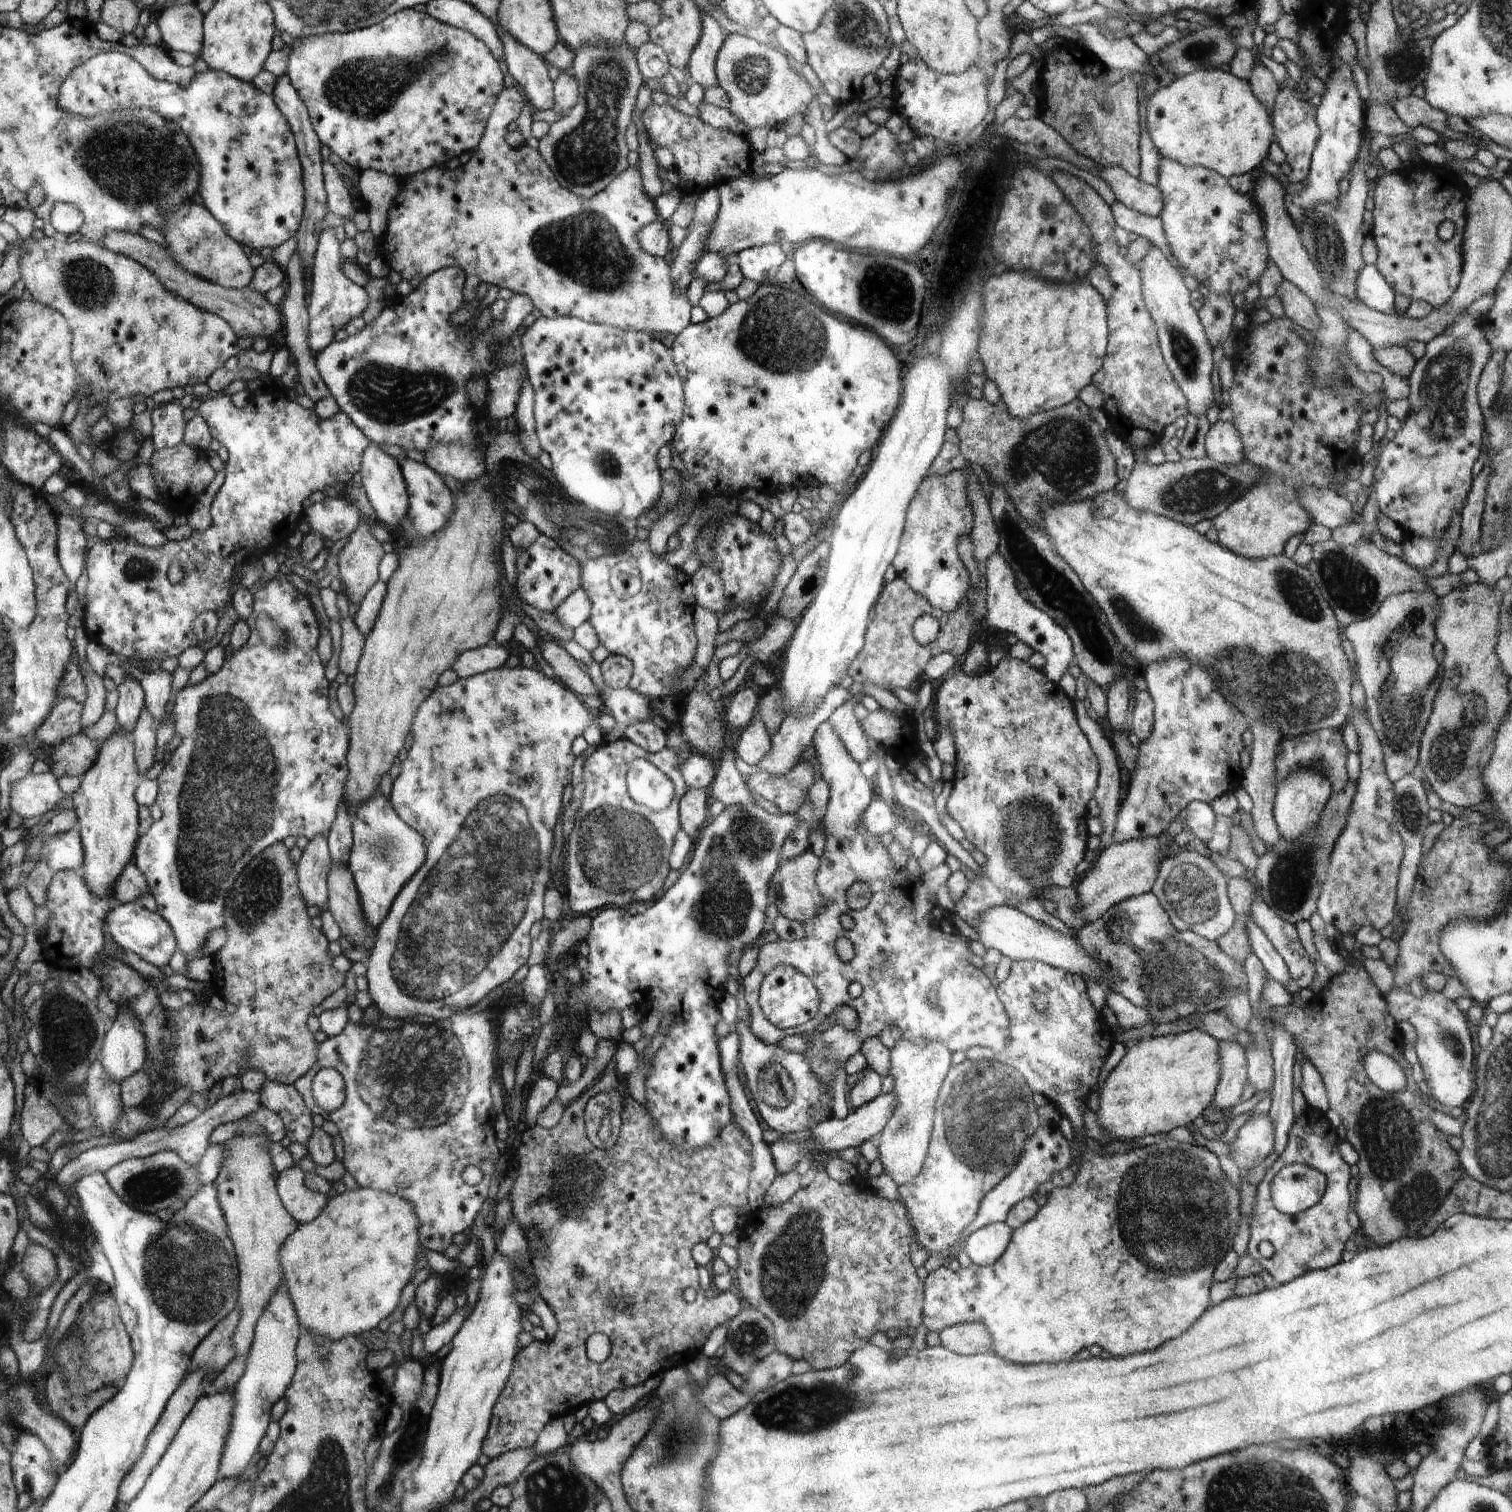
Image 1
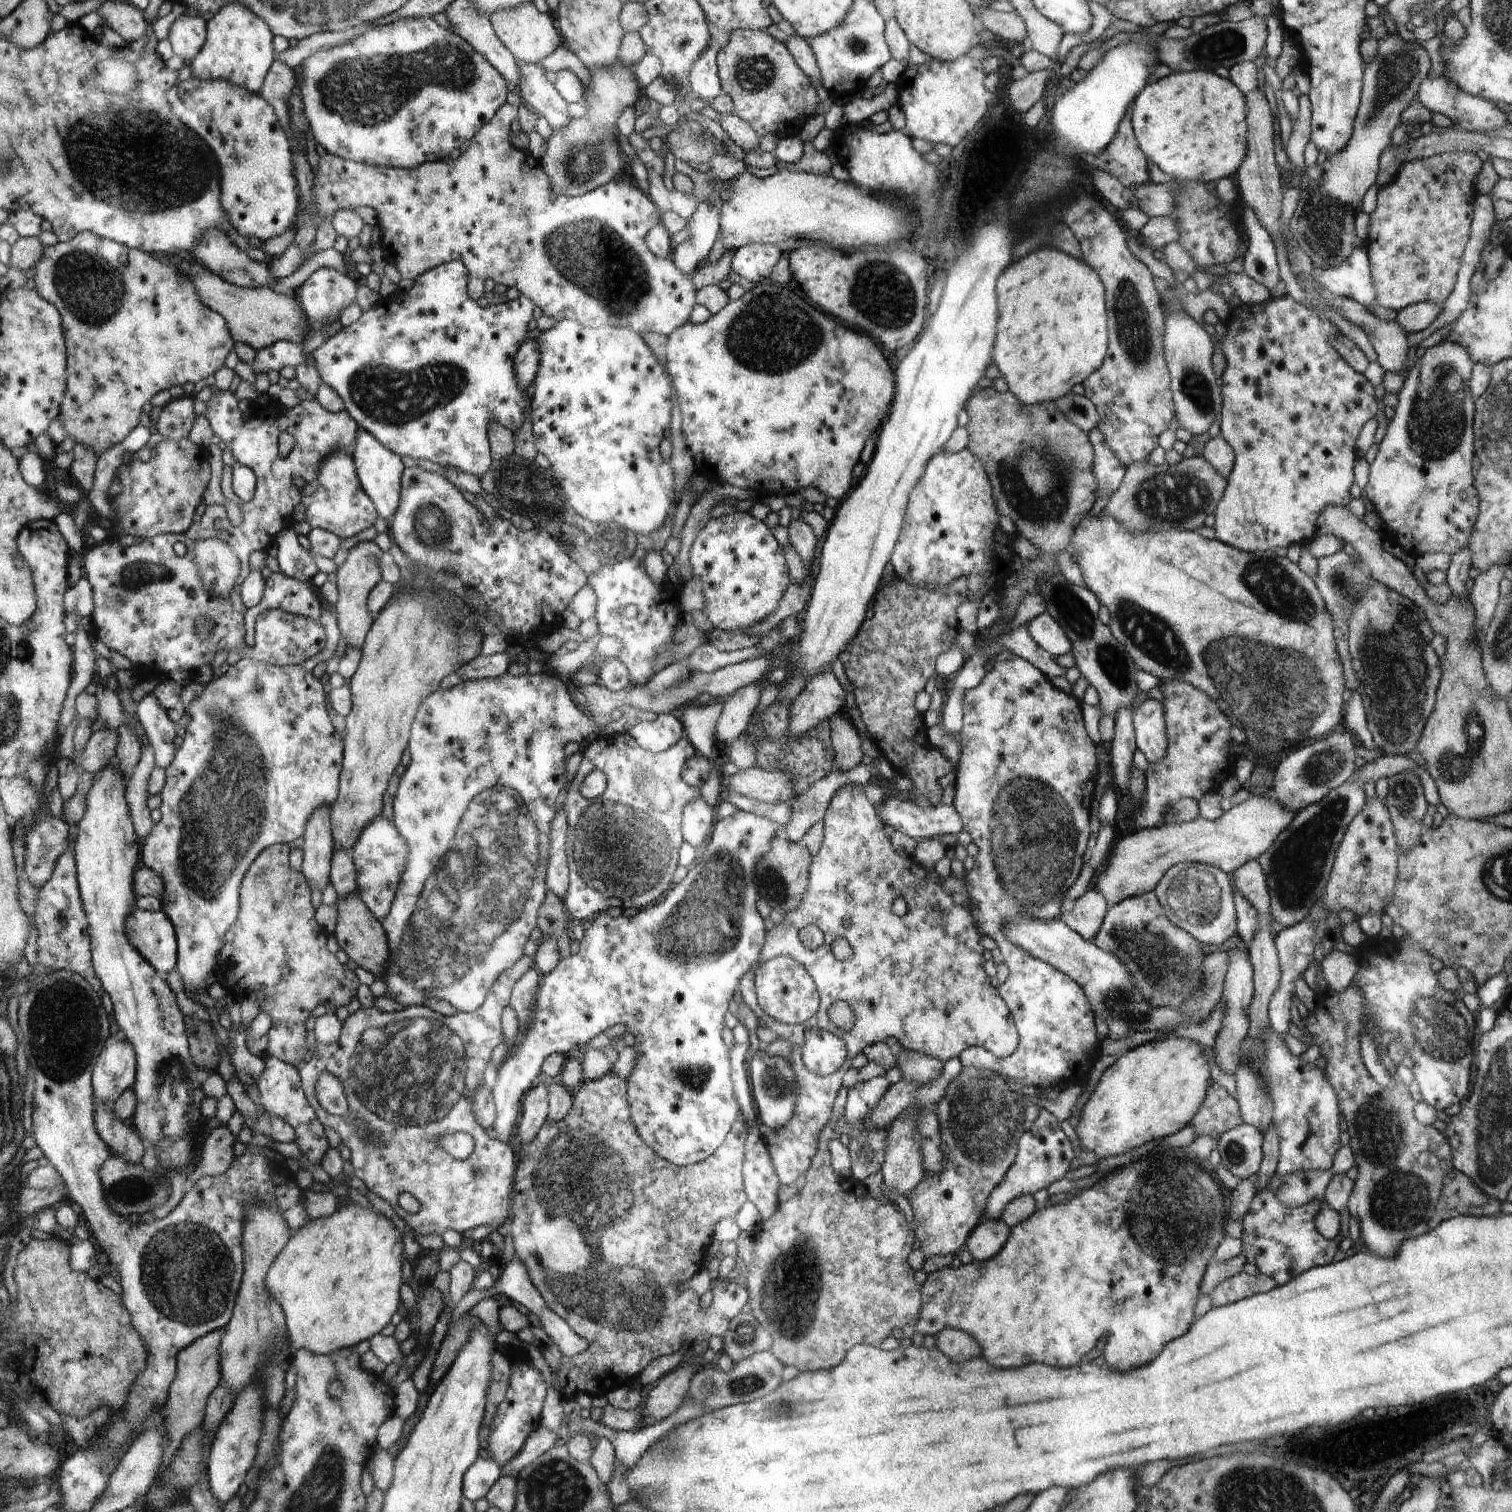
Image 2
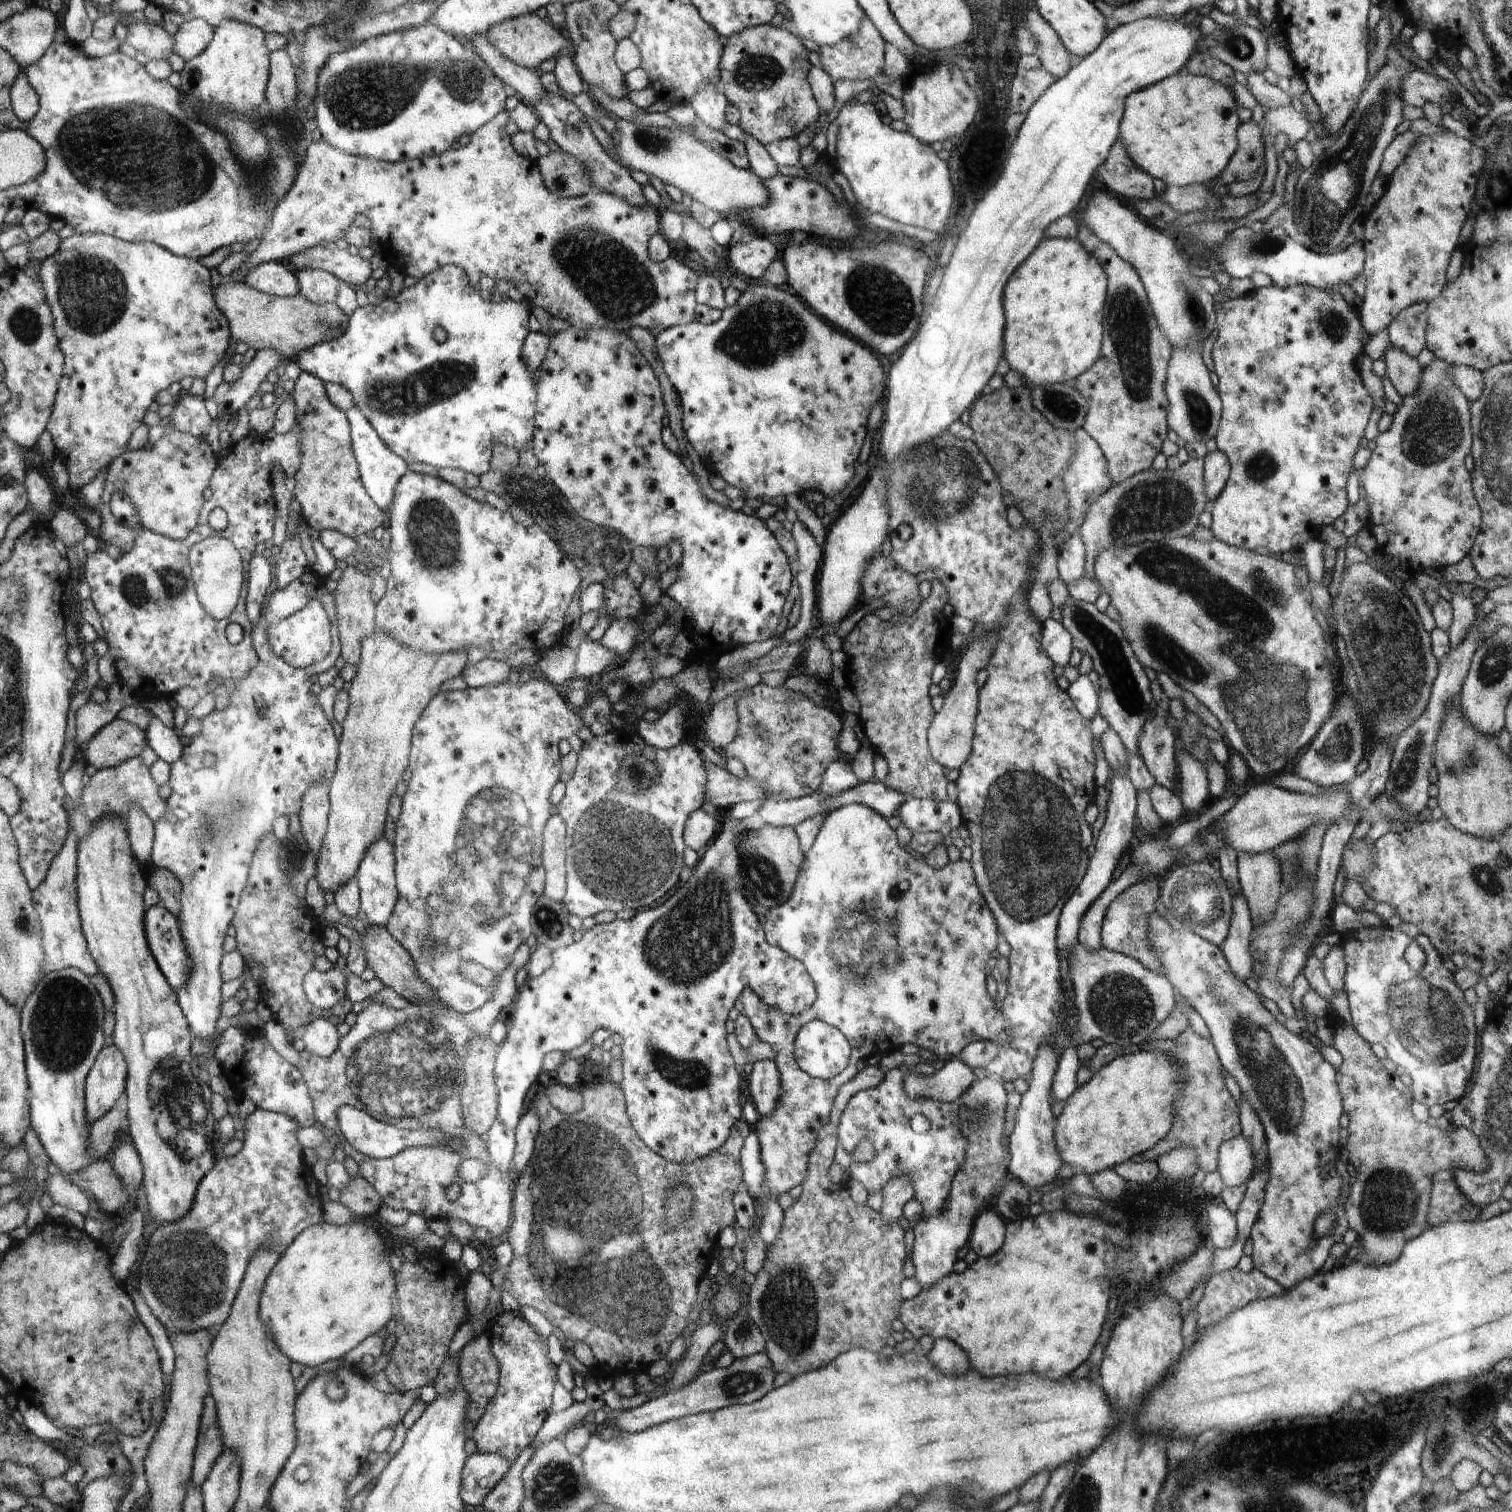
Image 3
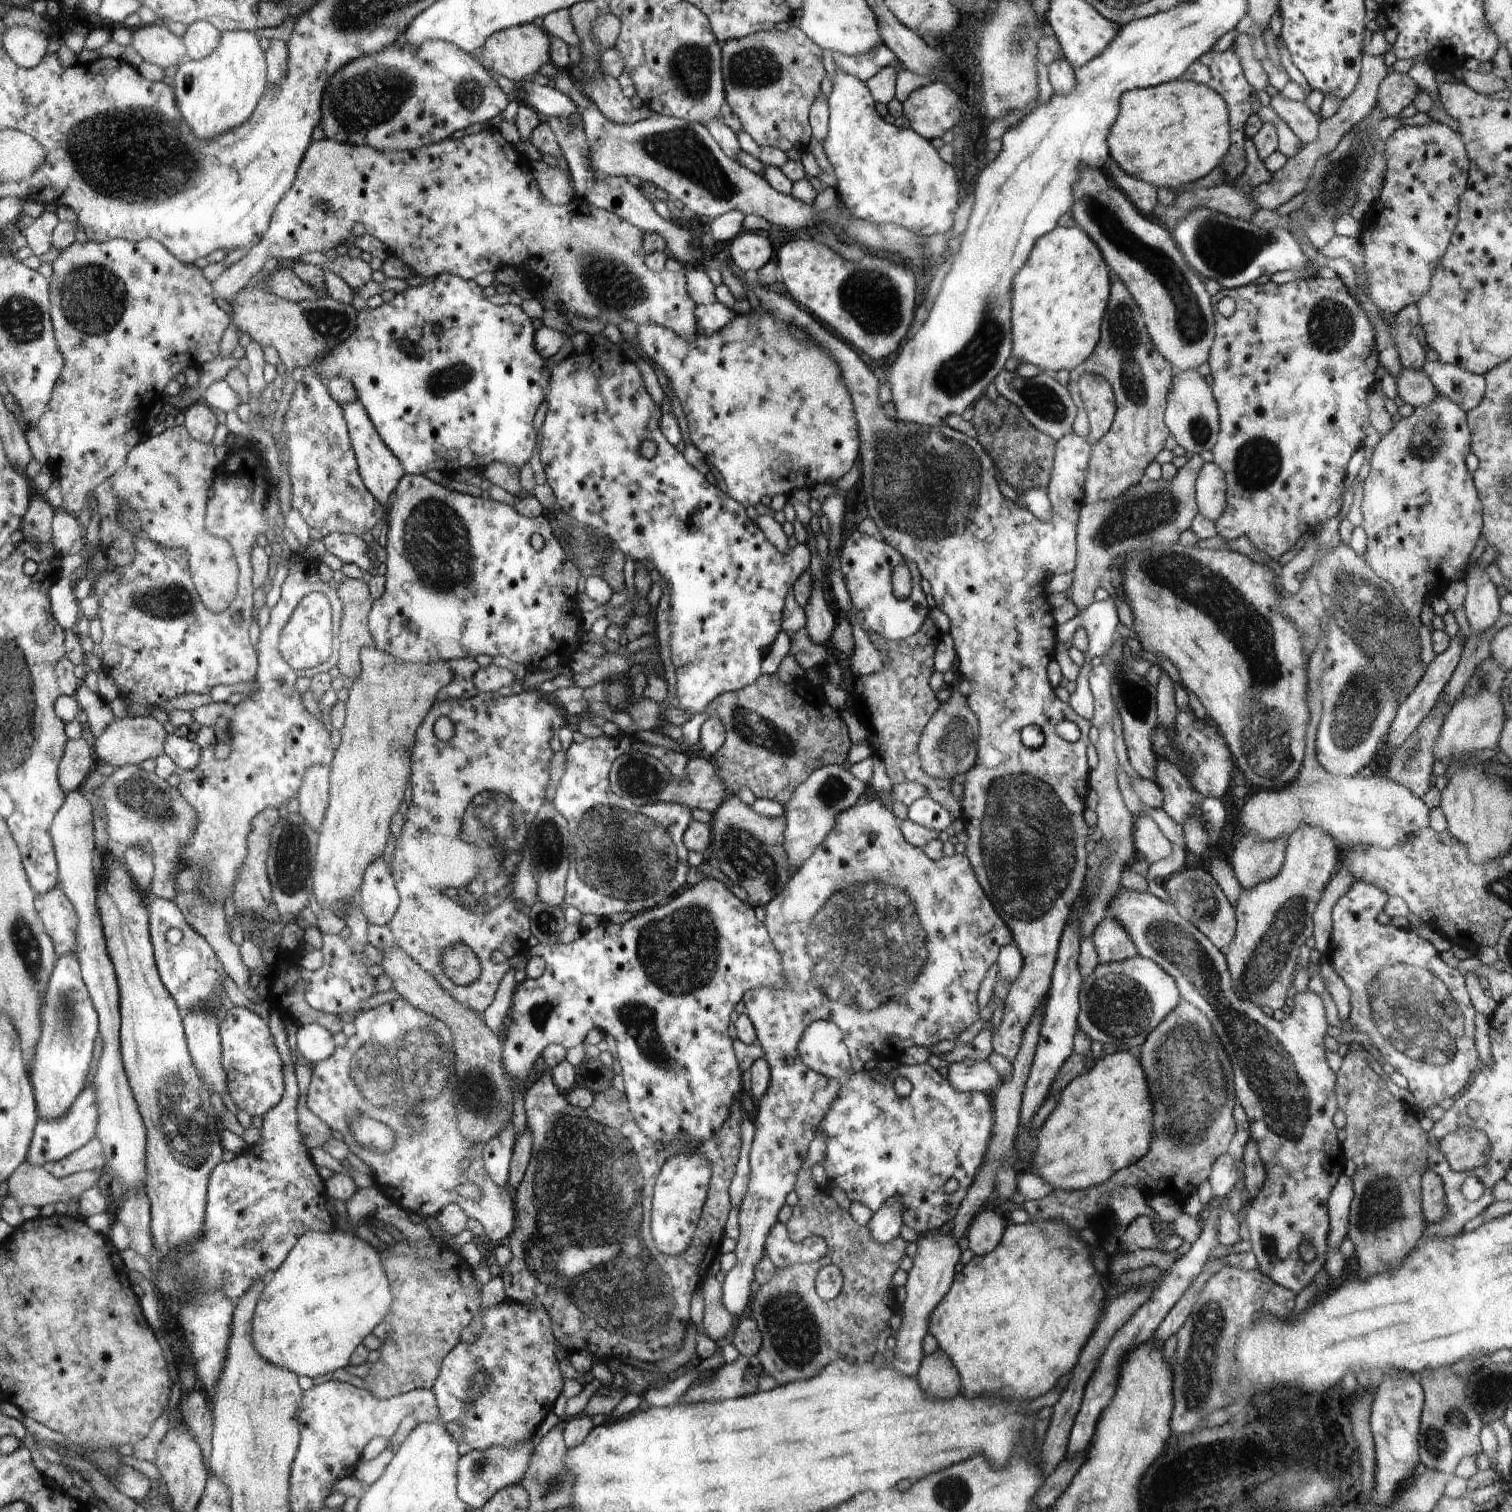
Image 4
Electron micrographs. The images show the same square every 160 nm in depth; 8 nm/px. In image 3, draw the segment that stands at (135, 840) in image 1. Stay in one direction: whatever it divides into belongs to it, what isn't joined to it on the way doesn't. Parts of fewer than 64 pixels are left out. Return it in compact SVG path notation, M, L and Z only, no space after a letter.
M112 813L106 815L100 820L97 820L91 828L91 833L85 836L79 842L79 903L86 931L86 936L89 942L90 950L94 955L94 958L99 964L101 972L108 977L111 987L116 995L115 1002L115 1014L116 1014L116 1027L114 1031L115 1044L118 1045L125 1054L129 1064L129 1077L128 1077L128 1088L127 1095L129 1096L129 1120L127 1128L131 1132L133 1142L137 1146L139 1153L141 1154L144 1166L145 1166L145 1188L148 1194L148 1201L150 1202L150 1212L156 1222L172 1222L176 1221L177 1218L183 1217L192 1206L194 1195L200 1180L208 1170L214 1166L214 1143L208 1143L204 1134L213 1133L215 1131L214 1120L212 1117L212 1106L210 1099L212 1098L213 1092L209 1087L209 1078L204 1070L198 1067L198 1063L194 1060L194 1052L191 1050L192 1030L188 1026L187 1017L183 1013L181 1006L179 1005L178 992L172 988L170 983L167 981L167 977L160 970L158 963L156 962L155 954L151 949L151 942L148 940L147 935L147 902L145 897L147 890L150 888L149 882L146 882L145 868L140 862L133 844L131 843L131 832L129 822L126 816L117 815Z

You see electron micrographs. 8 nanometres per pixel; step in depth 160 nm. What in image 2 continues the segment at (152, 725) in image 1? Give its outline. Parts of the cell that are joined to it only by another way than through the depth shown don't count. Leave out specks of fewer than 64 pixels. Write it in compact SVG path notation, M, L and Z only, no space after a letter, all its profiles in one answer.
M148 740L148 744L143 746L144 758L142 764L136 768L130 779L126 794L128 796L128 806L134 818L136 832L138 832L142 842L148 839L154 830L155 822L152 820L152 810L148 806L148 800L152 792L150 792L150 780L152 774L156 770L156 752L152 748L152 742Z

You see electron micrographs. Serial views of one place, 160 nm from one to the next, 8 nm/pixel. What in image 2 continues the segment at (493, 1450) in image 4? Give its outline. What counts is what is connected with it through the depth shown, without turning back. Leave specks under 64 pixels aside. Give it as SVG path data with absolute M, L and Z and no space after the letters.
M476 1458L464 1478L464 1498L474 1501L486 1497L494 1482L501 1476L501 1467L490 1458Z

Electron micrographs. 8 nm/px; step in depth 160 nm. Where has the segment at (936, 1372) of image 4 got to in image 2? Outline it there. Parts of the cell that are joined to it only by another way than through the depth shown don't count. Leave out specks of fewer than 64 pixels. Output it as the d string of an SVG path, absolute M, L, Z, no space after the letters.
M944 1329L935 1337L935 1348L940 1350L940 1354L944 1354L946 1358L956 1358L956 1362L962 1362L962 1360L982 1356L982 1348L976 1342L976 1338L972 1338L962 1330Z

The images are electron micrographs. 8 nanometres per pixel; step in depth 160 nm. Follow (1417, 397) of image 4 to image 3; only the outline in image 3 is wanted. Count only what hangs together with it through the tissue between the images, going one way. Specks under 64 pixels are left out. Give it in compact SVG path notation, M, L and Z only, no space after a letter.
M1394 345L1388 347L1382 358L1386 363L1385 375L1389 377L1398 394L1403 398L1413 395L1418 390L1423 371L1417 359Z

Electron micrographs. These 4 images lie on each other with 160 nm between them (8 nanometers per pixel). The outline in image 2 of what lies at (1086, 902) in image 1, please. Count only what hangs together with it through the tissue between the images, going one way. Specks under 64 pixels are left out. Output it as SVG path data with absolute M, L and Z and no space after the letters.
M1250 795L1242 804L1234 805L1218 820L1197 817L1188 823L1168 824L1161 827L1134 831L1116 843L1093 879L1093 887L1106 898L1108 907L1118 902L1156 889L1164 874L1182 862L1205 863L1226 874L1257 860L1288 828L1295 813L1282 806L1273 796Z

